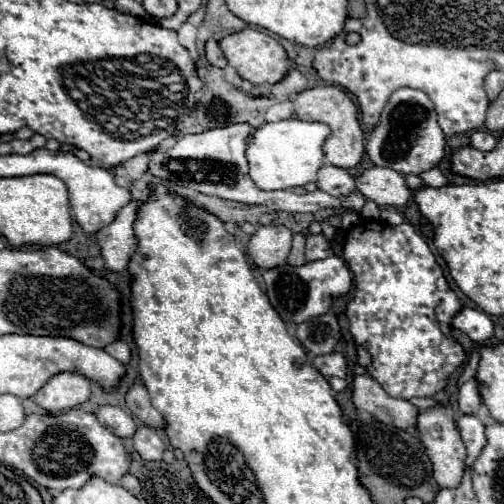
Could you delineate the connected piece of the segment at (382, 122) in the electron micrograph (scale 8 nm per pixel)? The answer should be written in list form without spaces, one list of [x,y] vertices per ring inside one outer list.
[[[397,89],[379,119],[379,125],[371,131],[367,141],[367,155],[379,167],[389,167],[397,173],[423,173],[435,167],[445,155],[445,135],[435,119],[431,99],[417,89]]]

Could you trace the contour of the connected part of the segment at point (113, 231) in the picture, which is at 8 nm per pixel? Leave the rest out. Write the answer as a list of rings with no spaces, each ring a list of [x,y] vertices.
[[[131,201],[117,213],[117,217],[109,225],[97,231],[101,257],[109,271],[123,271],[127,267],[127,259],[131,257],[131,251],[135,251],[137,247],[137,243],[131,241],[137,205],[139,201]]]

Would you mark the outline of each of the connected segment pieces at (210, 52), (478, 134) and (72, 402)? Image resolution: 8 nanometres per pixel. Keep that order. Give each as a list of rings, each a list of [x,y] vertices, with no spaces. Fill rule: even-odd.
[[[215,39],[207,41],[207,45],[205,45],[205,59],[207,59],[209,65],[213,65],[217,69],[225,69],[227,67],[227,61],[225,61],[225,57],[223,57],[223,53],[221,53],[221,49],[219,49]]]
[[[477,129],[471,133],[471,145],[481,151],[491,151],[497,143],[497,137],[487,129]]]
[[[75,371],[53,375],[33,397],[45,411],[69,411],[85,403],[91,395],[91,381]]]

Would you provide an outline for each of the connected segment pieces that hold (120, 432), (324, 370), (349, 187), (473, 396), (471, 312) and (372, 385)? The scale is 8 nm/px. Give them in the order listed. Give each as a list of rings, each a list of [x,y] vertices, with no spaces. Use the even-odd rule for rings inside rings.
[[[103,405],[95,411],[95,417],[97,421],[107,427],[113,435],[125,439],[125,437],[131,437],[135,433],[135,427],[137,423],[119,407],[111,407],[111,405]]]
[[[331,353],[331,355],[317,355],[311,359],[311,365],[325,377],[347,377],[347,363],[341,353]]]
[[[323,165],[317,173],[317,187],[333,197],[341,197],[355,191],[355,179],[341,167]]]
[[[471,379],[471,381],[461,385],[459,395],[457,395],[457,403],[459,403],[461,413],[465,413],[465,415],[475,415],[477,413],[479,405],[481,405],[481,399],[479,399],[479,391],[477,391],[477,381],[475,379]]]
[[[463,307],[455,317],[453,317],[453,327],[469,335],[475,343],[483,343],[493,335],[493,321],[489,315],[485,315],[481,309],[471,309]]]
[[[369,375],[353,377],[351,399],[355,403],[358,418],[362,422],[383,421],[383,423],[395,425],[399,429],[415,427],[415,417],[417,417],[419,409],[413,407],[405,399],[389,397],[383,391],[383,387]]]

